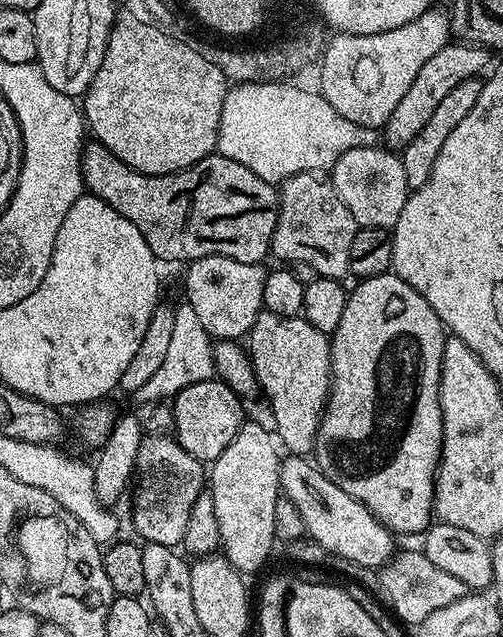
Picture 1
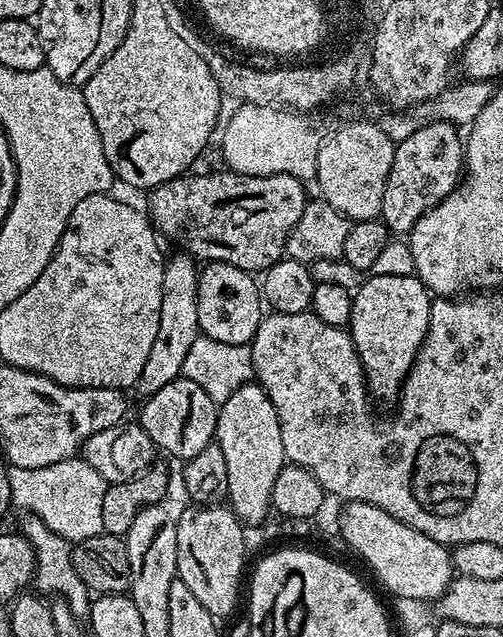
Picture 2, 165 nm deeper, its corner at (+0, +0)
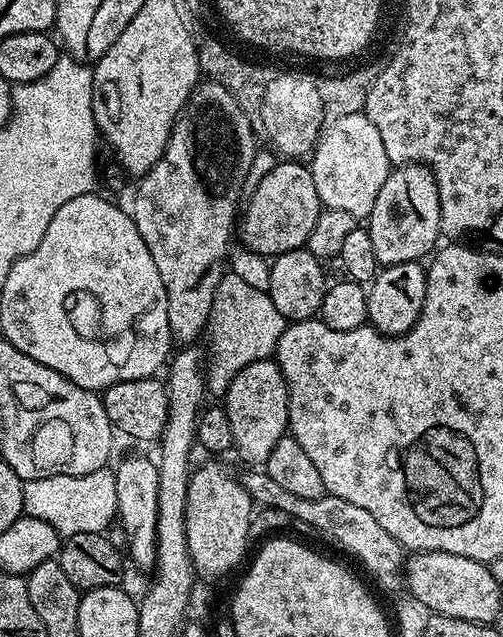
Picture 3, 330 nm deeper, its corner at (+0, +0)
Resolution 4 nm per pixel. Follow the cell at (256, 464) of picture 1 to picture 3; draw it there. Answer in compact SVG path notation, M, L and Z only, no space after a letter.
M275 359L250 362L246 370L238 370L234 382L222 393L222 406L230 418L234 434L232 448L248 466L263 465L270 458L270 450L288 432L288 387Z

